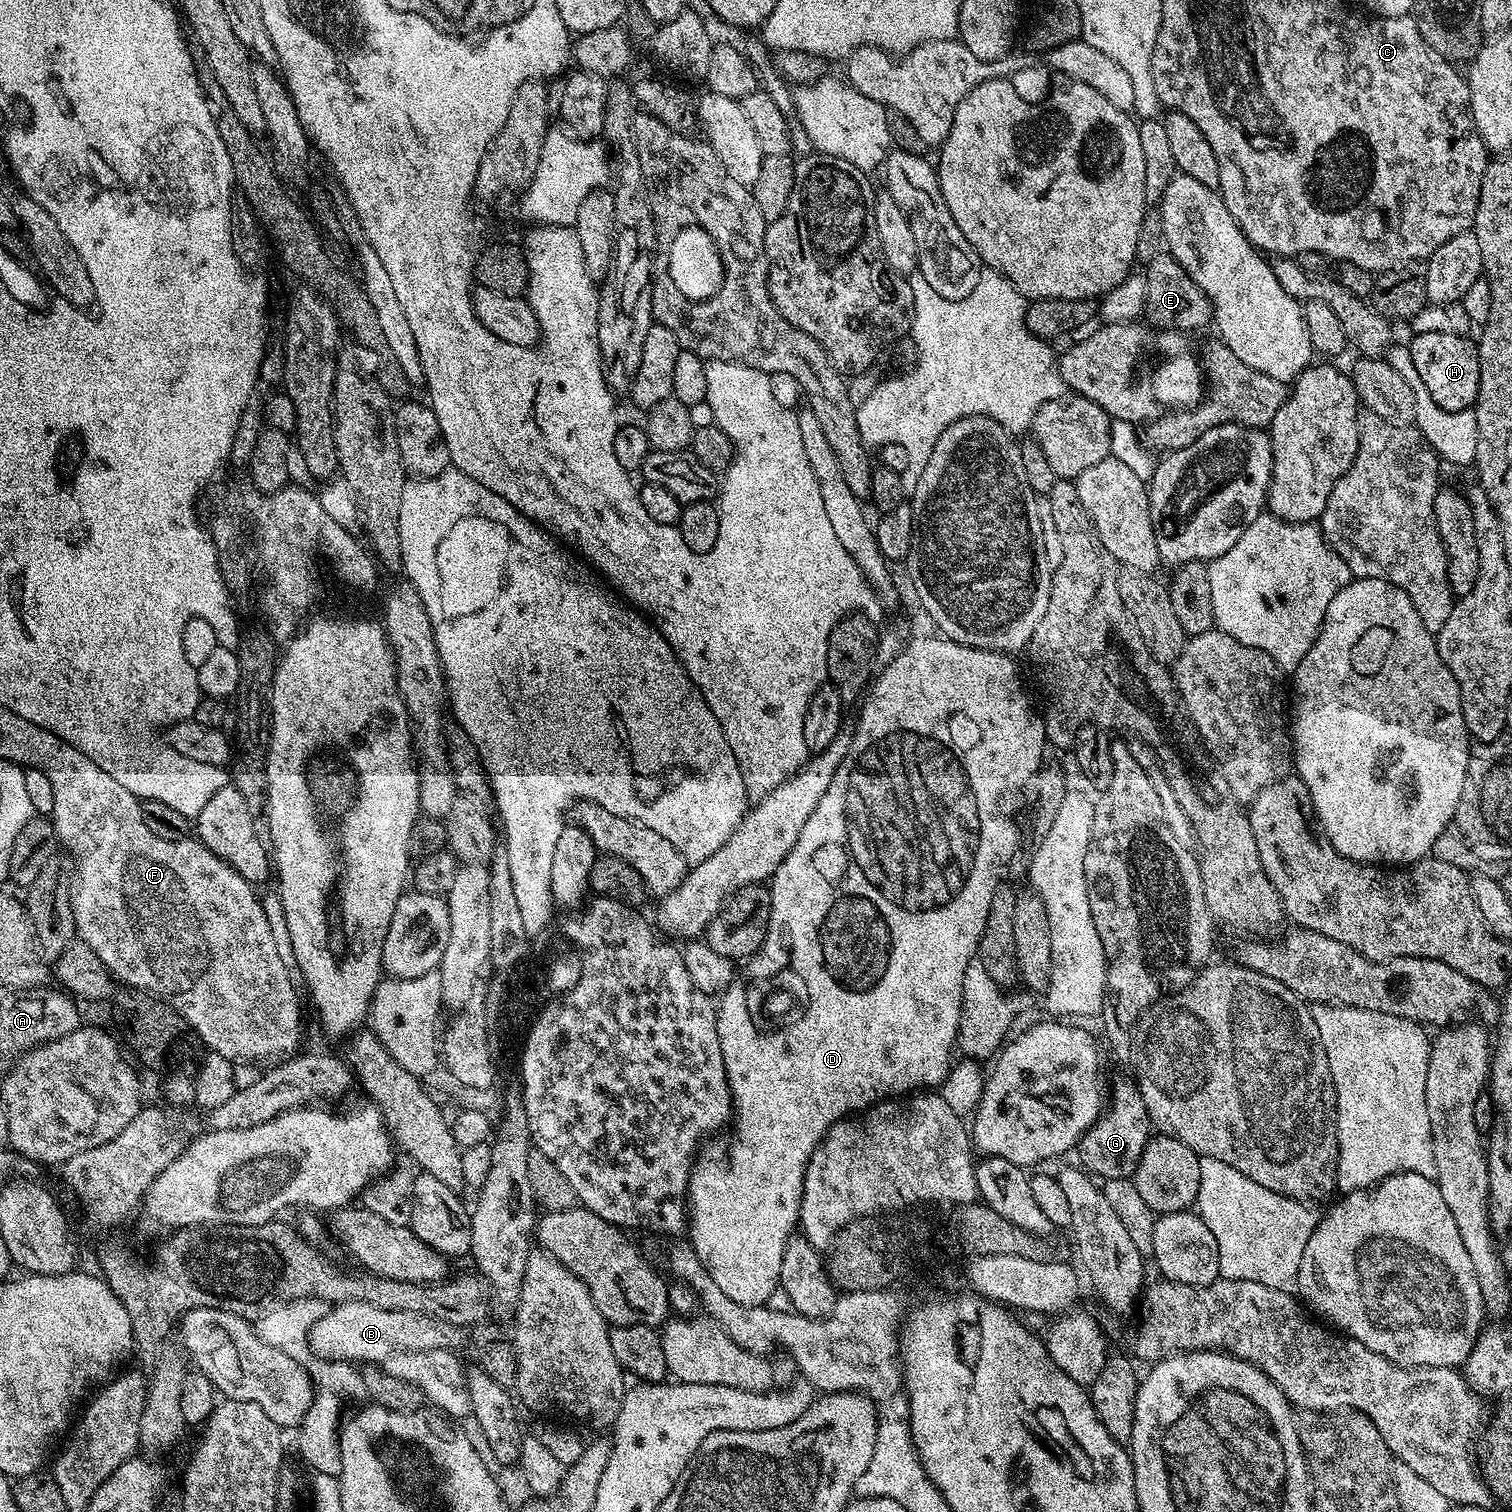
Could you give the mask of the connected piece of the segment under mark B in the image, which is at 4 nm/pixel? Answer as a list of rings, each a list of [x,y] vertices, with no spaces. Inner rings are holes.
[[[347,1300],[345,1304],[329,1307],[328,1312],[314,1322],[308,1335],[308,1347],[313,1357],[321,1356],[324,1360],[383,1362],[395,1352],[439,1348],[456,1350],[463,1340],[465,1343],[465,1329],[448,1320],[439,1320],[421,1312],[384,1310],[361,1300]]]

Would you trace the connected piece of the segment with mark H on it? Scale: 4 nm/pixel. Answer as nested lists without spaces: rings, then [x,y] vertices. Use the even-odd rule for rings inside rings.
[[[1415,334],[1411,339],[1407,359],[1414,370],[1418,370],[1418,378],[1422,378],[1426,390],[1430,390],[1430,398],[1434,398],[1442,410],[1461,412],[1472,408],[1478,398],[1480,381],[1477,345],[1473,341],[1471,344],[1468,336],[1458,334]]]

